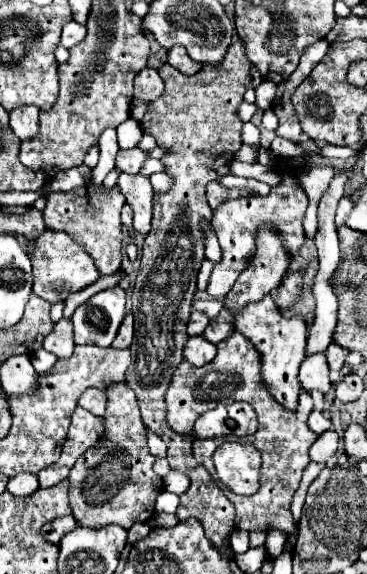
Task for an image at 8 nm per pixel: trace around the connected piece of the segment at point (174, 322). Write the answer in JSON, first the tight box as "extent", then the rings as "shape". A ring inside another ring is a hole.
{"extent":[126,43,262,557],"shape":[[[234,43],[228,53],[224,55],[224,61],[220,65],[204,65],[196,75],[182,75],[178,69],[172,65],[162,65],[158,67],[160,77],[164,79],[164,93],[148,105],[148,111],[144,113],[140,127],[142,133],[152,135],[158,143],[158,147],[164,147],[168,153],[160,159],[164,165],[164,173],[168,173],[174,179],[174,185],[166,193],[156,193],[154,195],[154,219],[152,219],[152,229],[146,235],[144,247],[142,247],[142,267],[136,277],[136,285],[132,291],[132,313],[134,313],[134,341],[130,345],[132,353],[132,363],[126,371],[126,383],[134,389],[138,397],[138,405],[142,411],[142,421],[144,427],[154,431],[160,439],[166,441],[168,445],[168,463],[172,469],[182,471],[190,477],[192,485],[190,489],[180,495],[182,505],[178,507],[176,515],[180,521],[188,517],[196,517],[202,527],[206,537],[224,553],[226,557],[234,557],[234,553],[226,547],[228,537],[234,531],[234,505],[228,501],[228,497],[218,489],[218,485],[212,481],[210,473],[192,457],[192,435],[180,435],[172,431],[166,423],[166,403],[164,403],[164,391],[168,389],[168,381],[172,379],[172,371],[178,367],[182,361],[182,351],[188,341],[186,333],[186,323],[190,317],[190,307],[192,307],[192,297],[196,291],[196,275],[200,271],[200,263],[204,261],[204,233],[200,229],[200,221],[210,221],[212,219],[212,209],[206,203],[204,189],[212,179],[220,179],[224,175],[230,175],[230,165],[234,163],[234,155],[242,145],[240,133],[242,133],[242,121],[236,115],[236,107],[242,103],[242,97],[248,89],[256,89],[262,83],[260,73],[252,65],[242,65],[244,59],[244,47],[242,43]]]}

